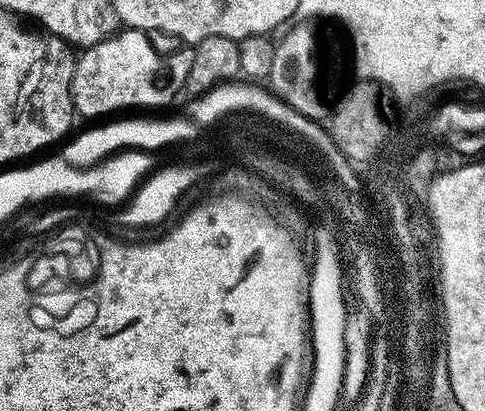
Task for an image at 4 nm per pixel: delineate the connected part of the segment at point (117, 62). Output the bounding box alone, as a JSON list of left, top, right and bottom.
[73,28,191,117]

